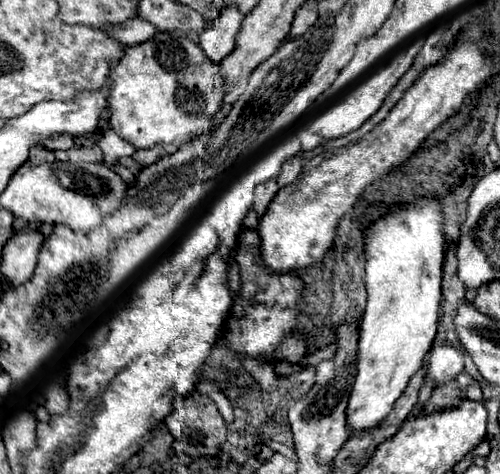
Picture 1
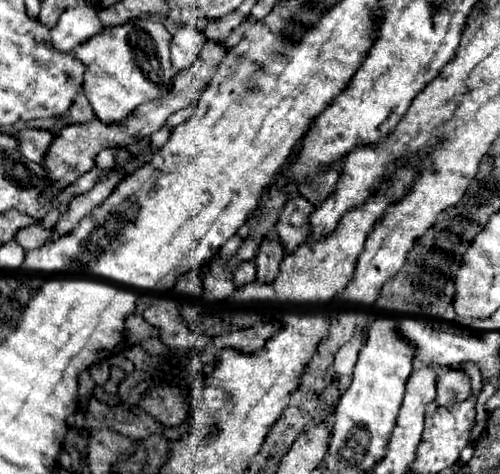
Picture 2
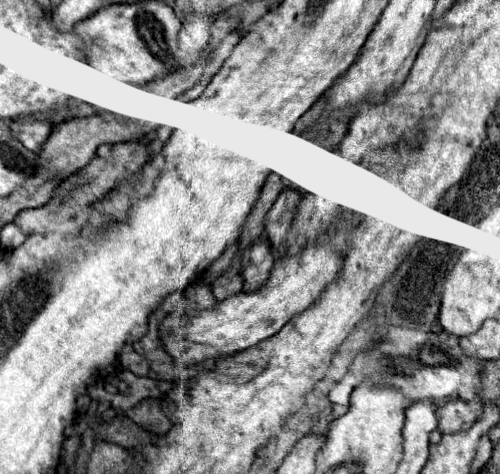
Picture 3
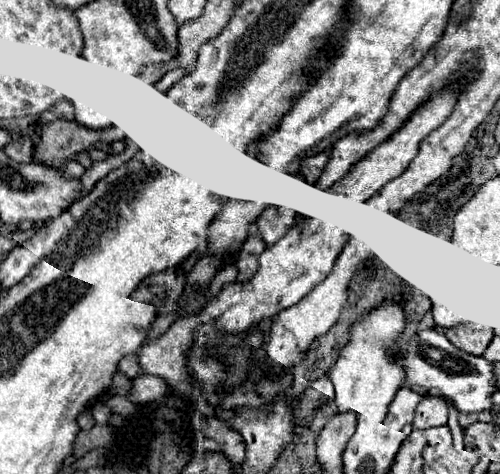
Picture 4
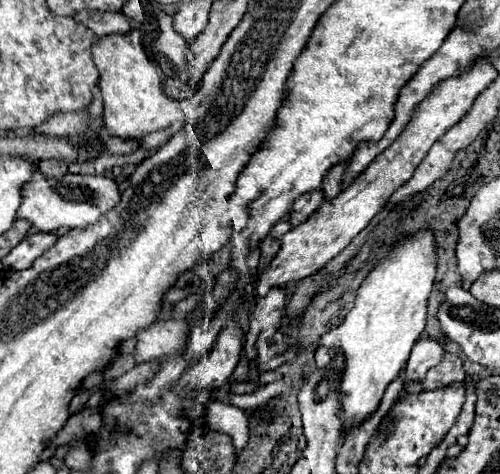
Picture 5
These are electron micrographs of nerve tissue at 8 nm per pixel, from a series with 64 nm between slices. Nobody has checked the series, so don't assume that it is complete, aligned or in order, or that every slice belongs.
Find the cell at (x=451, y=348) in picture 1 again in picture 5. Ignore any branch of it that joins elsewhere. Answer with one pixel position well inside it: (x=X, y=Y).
(x=428, y=352)

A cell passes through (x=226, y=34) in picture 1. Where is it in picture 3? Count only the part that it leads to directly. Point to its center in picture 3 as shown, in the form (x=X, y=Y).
(x=195, y=35)

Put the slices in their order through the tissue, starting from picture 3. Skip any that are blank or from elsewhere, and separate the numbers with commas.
3, 2, 4, 5, 1

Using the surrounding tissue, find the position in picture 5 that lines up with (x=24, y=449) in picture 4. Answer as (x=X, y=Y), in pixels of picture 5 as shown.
(x=11, y=436)

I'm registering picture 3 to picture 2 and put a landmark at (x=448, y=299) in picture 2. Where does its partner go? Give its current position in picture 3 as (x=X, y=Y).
(x=433, y=310)

